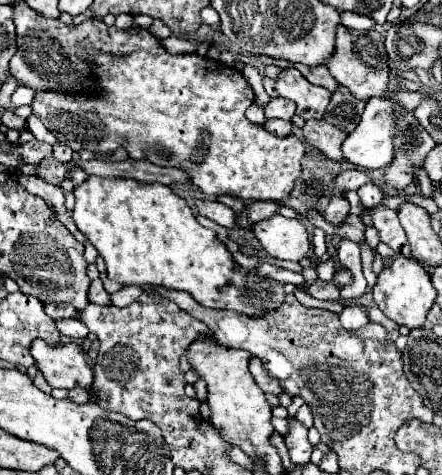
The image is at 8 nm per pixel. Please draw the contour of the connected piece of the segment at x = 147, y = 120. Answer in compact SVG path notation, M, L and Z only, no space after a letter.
M136 50L128 56L110 56L110 54L94 54L92 56L92 72L96 76L96 90L94 94L88 94L88 96L68 96L68 94L60 94L60 92L36 92L34 94L34 102L30 104L32 106L32 114L40 116L48 130L60 140L64 142L68 148L72 148L72 152L82 152L82 150L90 150L94 154L102 154L102 152L114 152L118 150L120 146L128 150L130 158L132 160L148 160L152 164L158 164L158 166L172 166L172 168L180 168L184 172L188 172L192 176L192 182L194 186L198 186L202 192L212 192L214 196L222 196L222 194L228 194L228 196L234 196L234 198L242 198L248 204L256 202L256 200L274 200L274 198L284 198L292 192L294 188L294 180L300 176L300 162L304 158L304 144L300 142L300 138L296 138L294 134L290 136L284 136L284 138L278 138L274 134L270 134L264 126L256 126L256 124L250 124L244 116L246 108L254 102L254 92L250 88L250 84L246 82L246 78L242 76L242 72L234 70L234 68L228 68L216 60L210 60L206 56L200 56L200 54L178 54L178 56L172 56L168 52L164 54L150 54L146 50Z

